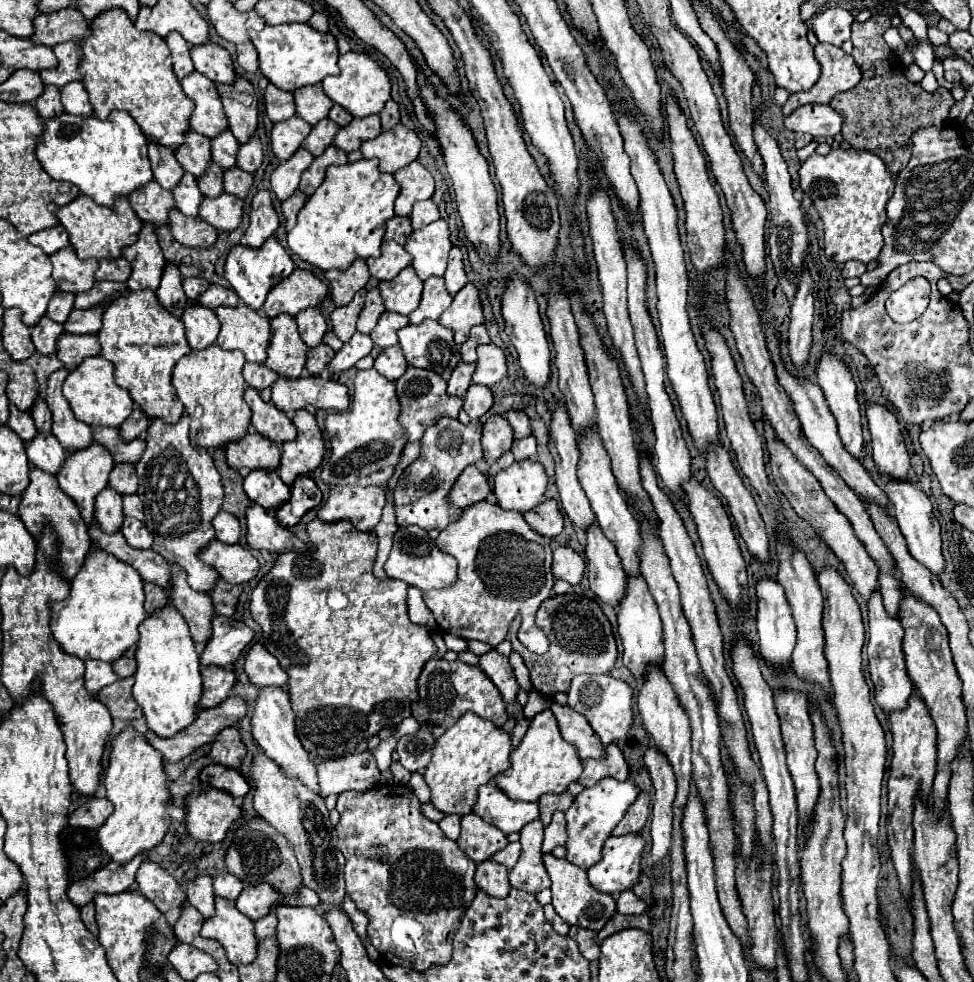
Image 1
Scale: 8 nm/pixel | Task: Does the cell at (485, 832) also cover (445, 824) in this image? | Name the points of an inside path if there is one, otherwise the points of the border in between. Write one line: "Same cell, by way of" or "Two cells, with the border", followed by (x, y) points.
Two cells, with the border (457, 842), (458, 838), (460, 837), (460, 832), (462, 830), (462, 816)

